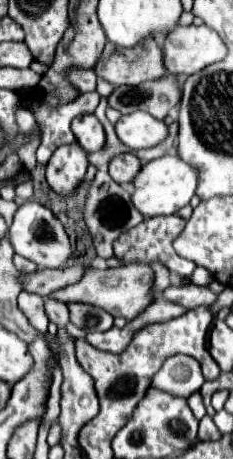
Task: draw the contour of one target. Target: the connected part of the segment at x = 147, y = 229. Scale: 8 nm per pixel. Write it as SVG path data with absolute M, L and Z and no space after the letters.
M168 215L168 217L150 217L144 219L140 225L124 231L116 243L114 243L114 255L120 263L128 265L128 263L142 263L142 265L152 265L152 263L162 263L170 273L178 275L178 277L190 277L193 274L196 264L184 257L180 257L172 243L178 237L178 233L184 231L186 221L180 219L178 215Z

